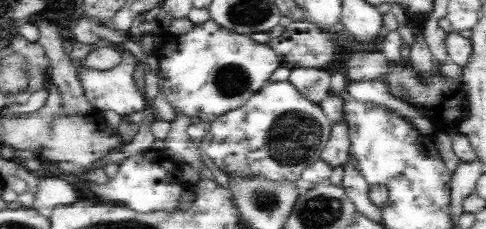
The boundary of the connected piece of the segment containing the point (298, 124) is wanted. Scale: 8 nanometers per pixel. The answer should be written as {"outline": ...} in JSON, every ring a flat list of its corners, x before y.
{"outline":[[273,82,253,94,241,108,211,122,211,130,201,140,199,148,221,172,227,170,233,174,237,170,245,176,263,174,269,180,299,182,303,170,321,160,331,132,333,124,321,106,301,96,291,82]]}

